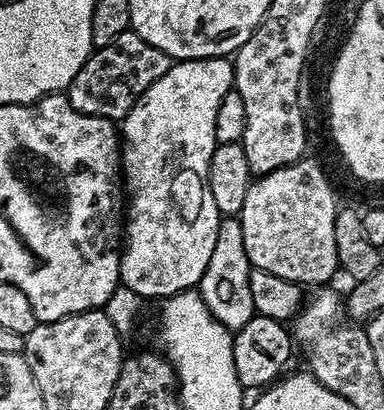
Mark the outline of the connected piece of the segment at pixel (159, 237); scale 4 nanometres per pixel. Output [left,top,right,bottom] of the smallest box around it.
[120,58,234,300]

